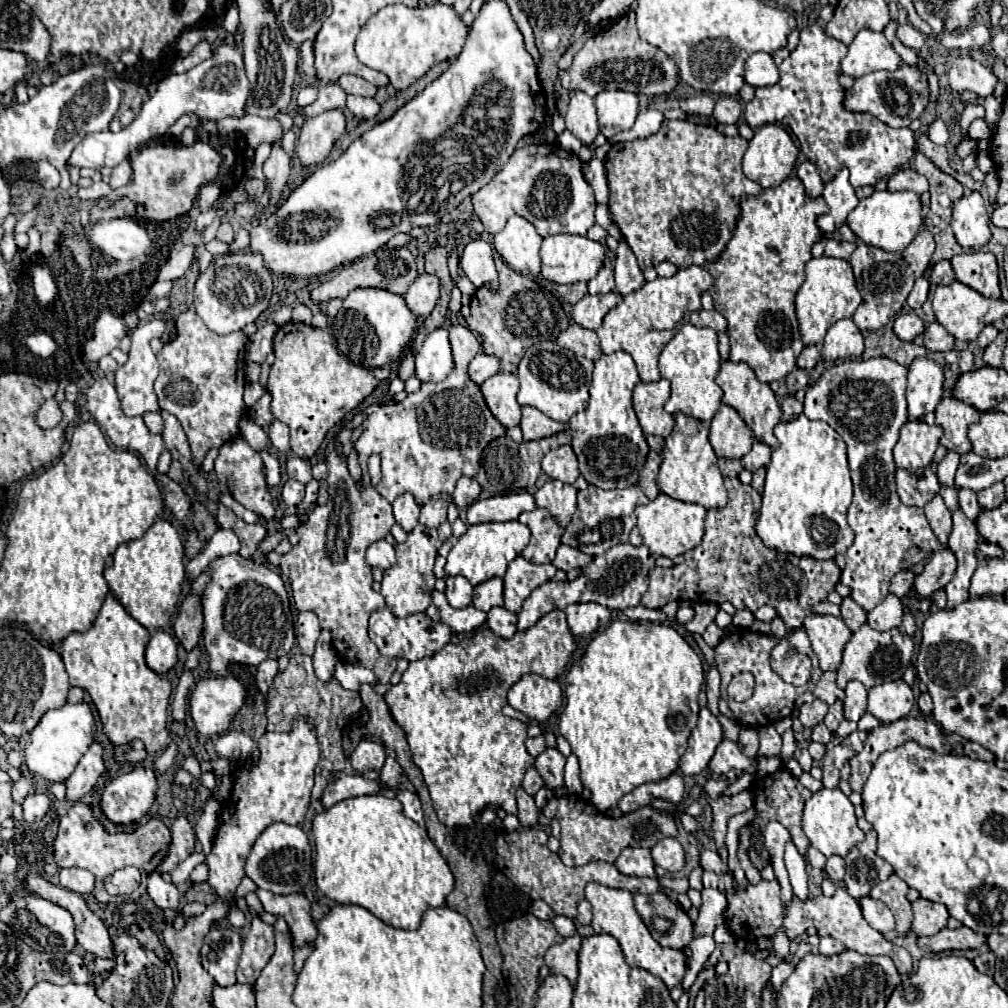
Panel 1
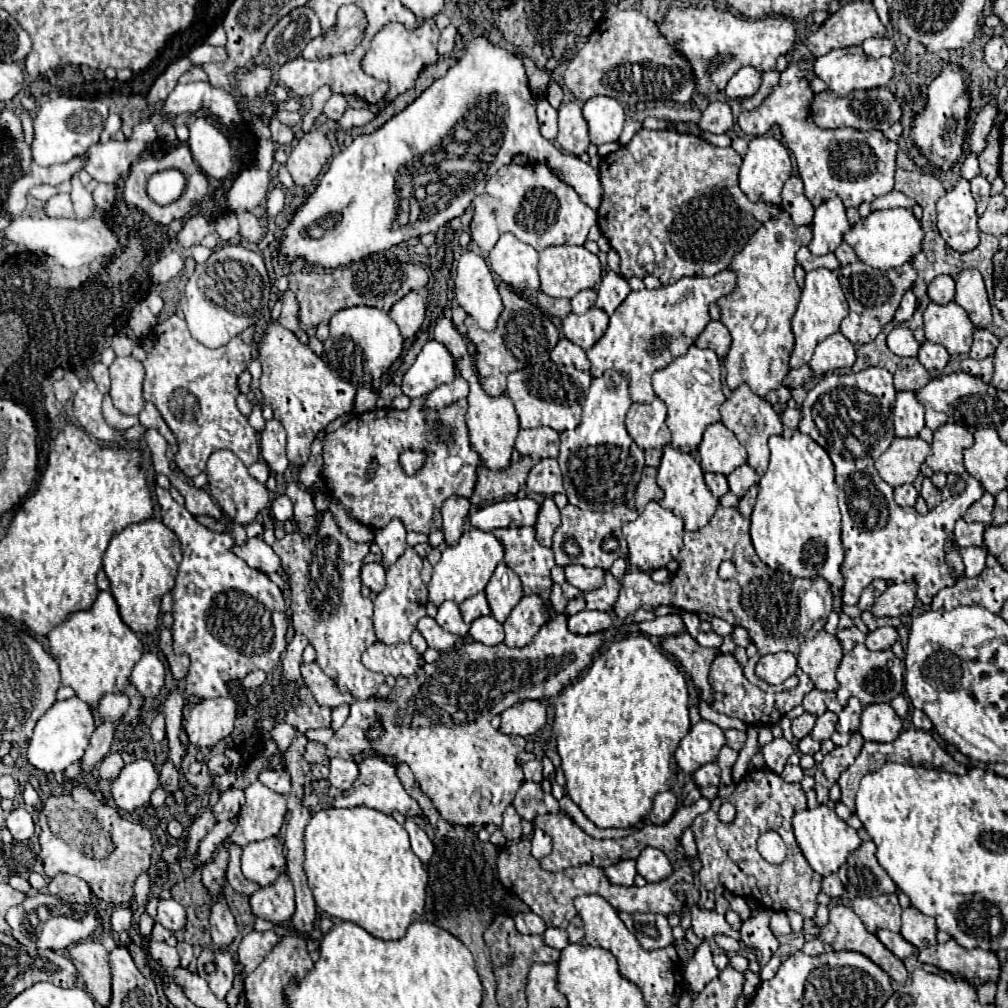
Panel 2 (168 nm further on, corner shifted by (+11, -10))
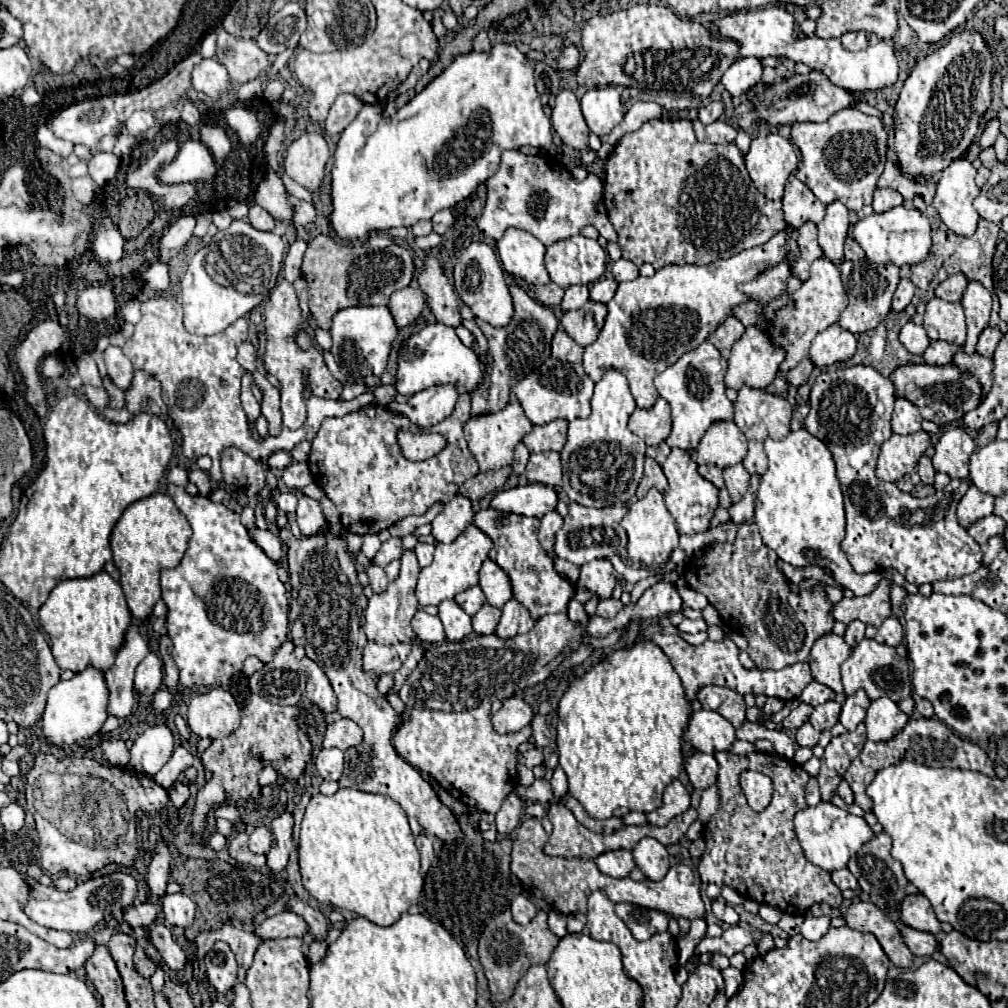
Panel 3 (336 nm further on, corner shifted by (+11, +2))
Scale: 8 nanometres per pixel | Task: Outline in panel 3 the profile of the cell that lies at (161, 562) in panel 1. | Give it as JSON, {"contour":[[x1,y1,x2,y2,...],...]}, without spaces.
{"contour":[[164,492,136,500,124,510,112,530,110,546,114,552,114,564,120,570,122,590,134,618,146,620,152,614,152,608,160,598,160,570,180,564,190,536,192,530,186,516,178,512,174,500]]}

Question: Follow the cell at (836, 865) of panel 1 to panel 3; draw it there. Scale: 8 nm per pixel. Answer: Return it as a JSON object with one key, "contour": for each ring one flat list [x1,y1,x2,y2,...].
{"contour":[[842,868,842,870,832,872,832,882,834,882,840,890,848,890,848,888,856,890,856,888,858,888,858,882,856,882,856,878,852,876,852,872,850,872,848,868]]}

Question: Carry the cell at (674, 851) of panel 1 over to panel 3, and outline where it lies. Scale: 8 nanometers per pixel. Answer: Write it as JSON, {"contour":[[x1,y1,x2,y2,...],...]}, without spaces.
{"contour":[[642,838,632,850,636,866,644,872,648,880,662,880,670,866,670,856,666,846,654,838]]}

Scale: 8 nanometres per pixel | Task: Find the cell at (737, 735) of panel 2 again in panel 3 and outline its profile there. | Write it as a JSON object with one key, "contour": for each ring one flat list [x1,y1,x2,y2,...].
{"contour":[[706,686,698,692,698,700,706,708,706,696,708,694,718,694,720,696,720,706,716,708,718,714,722,714,726,720,734,724,734,728,740,728,742,722,746,720,746,702,742,694,734,692,732,688,720,688,720,686]]}

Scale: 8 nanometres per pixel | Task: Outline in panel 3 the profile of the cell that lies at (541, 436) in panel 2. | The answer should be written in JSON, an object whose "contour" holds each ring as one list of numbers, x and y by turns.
{"contour":[[554,420,544,426,534,426,532,432,524,438,524,444,534,454,546,452,546,450,560,452,566,444,566,430,568,430,566,420]]}

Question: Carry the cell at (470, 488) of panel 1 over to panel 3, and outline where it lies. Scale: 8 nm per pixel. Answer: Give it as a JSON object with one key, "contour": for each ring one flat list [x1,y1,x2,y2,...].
{"contour":[[454,496,450,502,446,502,444,510,430,522,432,526,432,536,438,542,454,542,464,528,472,522,474,512,472,504,464,496]]}

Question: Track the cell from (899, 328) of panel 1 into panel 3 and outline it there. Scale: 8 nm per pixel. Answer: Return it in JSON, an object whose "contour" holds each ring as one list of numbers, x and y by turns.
{"contour":[[914,322,904,324,904,328,900,330,900,342,906,346,910,354,918,354,918,356,922,356,930,346,930,338,926,336,926,330,922,326,916,326]]}

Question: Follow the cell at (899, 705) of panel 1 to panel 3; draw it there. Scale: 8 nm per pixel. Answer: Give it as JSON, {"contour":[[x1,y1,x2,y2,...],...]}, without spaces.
{"contour":[[878,698,870,704,866,714,868,738,872,742,892,740,906,726,908,716,890,698]]}

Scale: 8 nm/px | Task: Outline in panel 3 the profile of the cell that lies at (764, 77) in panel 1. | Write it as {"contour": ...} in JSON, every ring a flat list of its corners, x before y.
{"contour":[[740,58,736,60,722,76,722,84,724,88,738,98,740,94,744,94,746,90,750,90,752,86,756,86,762,78,762,62,758,58]]}

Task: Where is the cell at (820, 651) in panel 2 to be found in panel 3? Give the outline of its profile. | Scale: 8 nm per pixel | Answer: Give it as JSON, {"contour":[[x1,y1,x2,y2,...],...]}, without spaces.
{"contour":[[828,634,816,640,808,656,808,664,812,668,814,680,834,690,838,702,844,702,846,698,842,682,840,682,840,666,850,656,850,652,852,648,844,642,844,638,836,634]]}

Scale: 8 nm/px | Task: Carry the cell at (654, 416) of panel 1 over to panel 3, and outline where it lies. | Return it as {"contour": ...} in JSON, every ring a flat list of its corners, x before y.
{"contour":[[658,398,650,410,636,408,628,422,630,432,640,436,646,442,646,446,658,446,660,442,664,442,670,434,670,426,670,404,662,398]]}

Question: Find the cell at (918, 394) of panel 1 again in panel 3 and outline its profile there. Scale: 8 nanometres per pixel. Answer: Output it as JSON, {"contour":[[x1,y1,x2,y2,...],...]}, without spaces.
{"contour":[[898,398,894,412,892,412,892,432,896,432,896,434,918,432,920,422,922,422,922,416,920,416,918,408,912,402,908,402,906,398]]}

